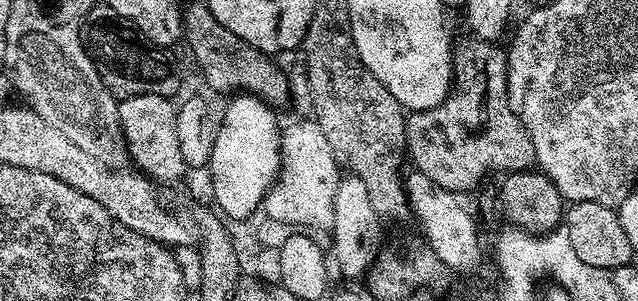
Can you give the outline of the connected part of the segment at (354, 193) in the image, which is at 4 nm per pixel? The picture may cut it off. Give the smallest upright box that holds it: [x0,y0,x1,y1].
[331,175,383,277]

